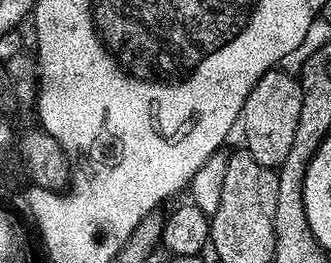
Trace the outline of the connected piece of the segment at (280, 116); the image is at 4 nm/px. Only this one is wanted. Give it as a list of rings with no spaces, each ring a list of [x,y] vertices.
[[[273,70],[262,74],[250,90],[240,111],[239,127],[244,127],[243,147],[258,162],[267,168],[279,169],[290,146],[294,146],[294,130],[298,130],[298,114],[302,114],[302,90],[300,81],[288,72]]]

